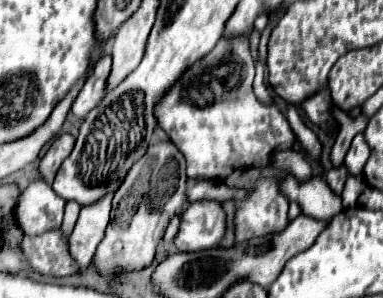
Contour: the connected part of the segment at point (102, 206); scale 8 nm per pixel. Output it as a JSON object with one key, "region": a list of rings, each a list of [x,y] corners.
{"region":[[[107,194],[99,202],[95,202],[91,206],[83,206],[79,212],[75,230],[69,236],[69,252],[75,260],[75,264],[79,266],[77,274],[83,274],[87,270],[99,242],[103,240],[105,228],[109,224],[111,198],[113,198],[113,194]]]}

